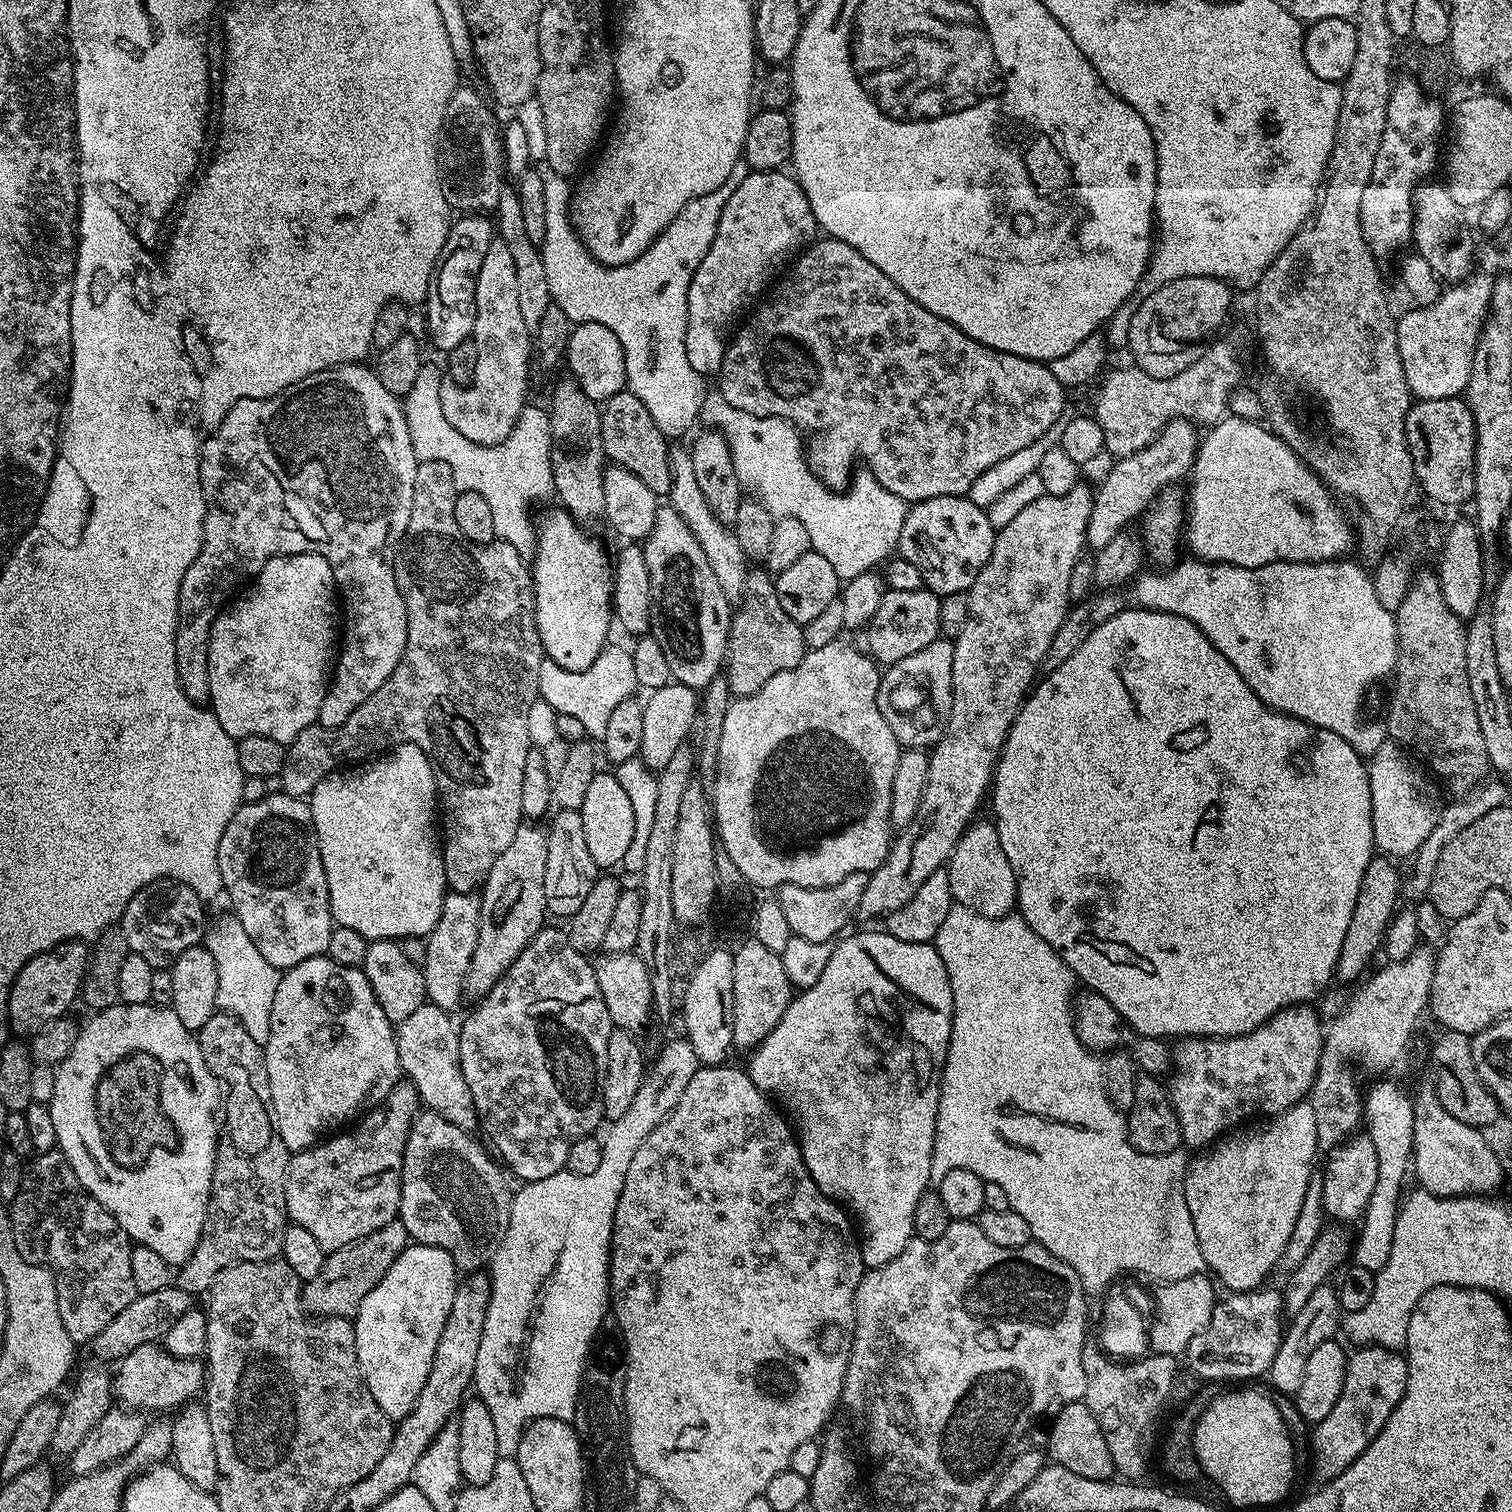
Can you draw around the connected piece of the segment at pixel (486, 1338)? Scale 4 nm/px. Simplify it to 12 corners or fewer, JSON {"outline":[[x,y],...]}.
{"outline":[[665,1046],[591,1175],[515,1189],[474,1366],[501,1458],[571,1421],[638,1146],[701,1068]]}

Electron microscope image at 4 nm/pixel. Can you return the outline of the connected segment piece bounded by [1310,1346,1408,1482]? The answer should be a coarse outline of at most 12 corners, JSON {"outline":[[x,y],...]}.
{"outline":[[1403,1351],[1349,1355],[1310,1432],[1317,1481],[1351,1466],[1406,1390]]}

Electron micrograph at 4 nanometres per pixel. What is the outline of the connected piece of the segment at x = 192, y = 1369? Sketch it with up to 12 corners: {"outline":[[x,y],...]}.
{"outline":[[138,1346],[114,1372],[115,1399],[179,1409],[206,1383],[203,1359]]}

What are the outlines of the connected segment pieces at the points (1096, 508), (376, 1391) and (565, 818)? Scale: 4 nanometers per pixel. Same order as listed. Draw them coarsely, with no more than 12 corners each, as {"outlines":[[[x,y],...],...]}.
{"outlines":[[[1171,420],[1095,489],[1087,547],[1143,517],[1196,461],[1197,425]],[[409,1243],[354,1317],[364,1381],[408,1417],[454,1306],[446,1250]],[[574,810],[547,825],[544,889],[551,915],[570,918],[598,869]]]}

